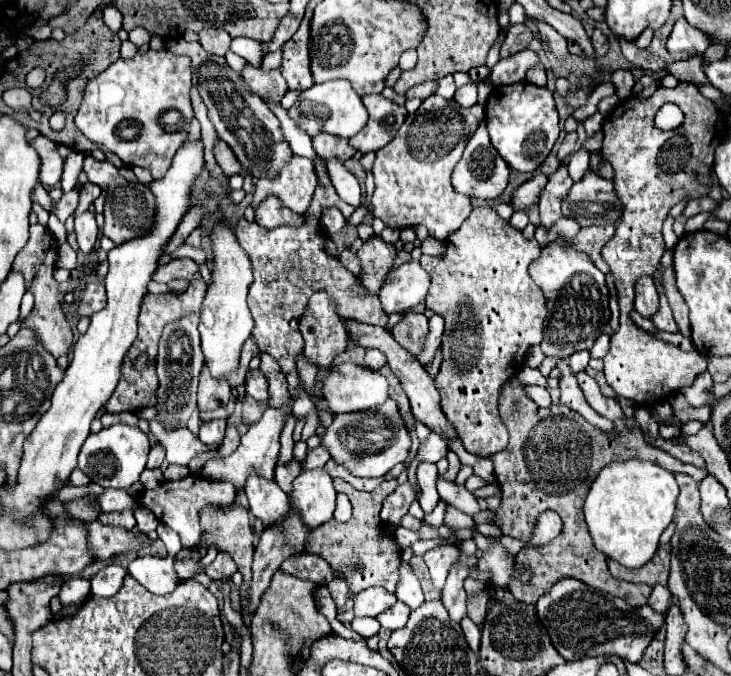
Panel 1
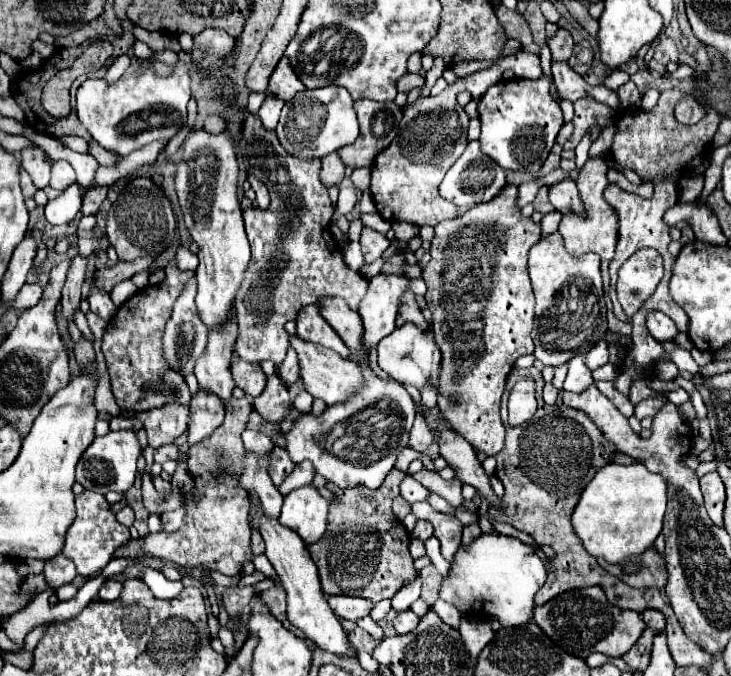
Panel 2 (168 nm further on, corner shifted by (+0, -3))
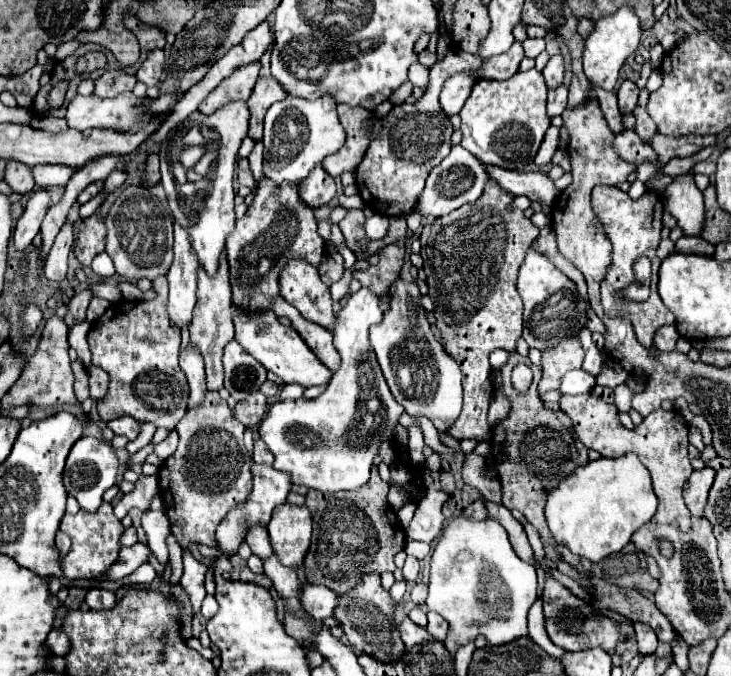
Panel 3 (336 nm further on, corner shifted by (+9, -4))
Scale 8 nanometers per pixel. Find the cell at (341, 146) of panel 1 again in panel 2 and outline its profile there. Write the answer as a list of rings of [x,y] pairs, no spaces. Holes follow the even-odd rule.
[[[331,153],[327,157],[321,159],[323,163],[323,169],[321,169],[321,177],[323,177],[323,183],[329,187],[329,185],[339,185],[345,177],[345,165],[343,161],[339,159],[337,153]]]

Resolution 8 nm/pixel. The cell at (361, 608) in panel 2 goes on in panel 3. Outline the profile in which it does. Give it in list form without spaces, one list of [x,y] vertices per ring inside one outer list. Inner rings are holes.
[[[308,582],[302,584],[300,602],[302,602],[304,610],[316,620],[332,616],[336,600],[338,600],[338,594],[334,594],[326,586],[316,586],[316,584],[308,584]]]

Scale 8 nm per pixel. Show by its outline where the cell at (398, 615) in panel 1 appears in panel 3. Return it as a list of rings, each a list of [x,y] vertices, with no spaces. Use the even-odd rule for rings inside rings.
[[[406,618],[406,620],[400,624],[398,630],[400,630],[402,640],[404,640],[404,644],[406,644],[408,648],[412,648],[412,646],[422,646],[422,644],[430,642],[430,634],[428,634],[424,628],[416,626],[410,618]]]

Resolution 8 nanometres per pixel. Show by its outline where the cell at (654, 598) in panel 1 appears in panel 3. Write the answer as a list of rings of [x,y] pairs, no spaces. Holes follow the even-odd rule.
[[[636,622],[634,630],[636,630],[636,640],[638,640],[638,652],[642,656],[654,654],[656,646],[658,646],[658,638],[656,638],[654,630],[650,630],[650,626],[646,626],[642,622]]]

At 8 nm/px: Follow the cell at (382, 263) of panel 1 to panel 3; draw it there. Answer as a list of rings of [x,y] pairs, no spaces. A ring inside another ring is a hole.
[[[348,210],[348,214],[344,216],[344,220],[338,222],[344,238],[346,238],[346,246],[354,252],[362,252],[360,242],[368,240],[364,234],[364,212],[362,210]]]

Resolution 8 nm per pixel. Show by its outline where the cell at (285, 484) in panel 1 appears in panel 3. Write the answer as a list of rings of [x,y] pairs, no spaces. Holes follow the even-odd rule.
[[[258,438],[254,440],[254,448],[252,448],[252,458],[256,464],[272,464],[274,458],[272,458],[272,452],[268,450],[268,446]]]

